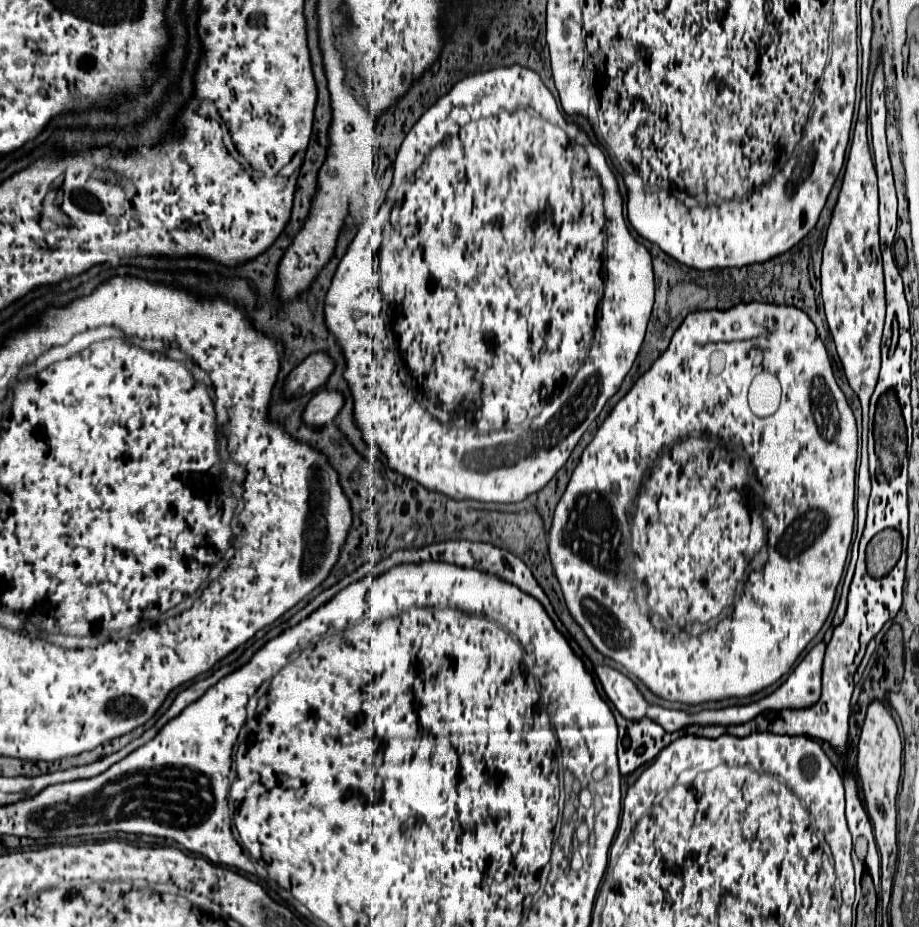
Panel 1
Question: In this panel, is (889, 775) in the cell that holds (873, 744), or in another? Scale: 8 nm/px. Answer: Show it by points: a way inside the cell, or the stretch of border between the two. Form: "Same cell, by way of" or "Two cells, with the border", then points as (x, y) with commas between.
Same cell, by way of (880, 776)

